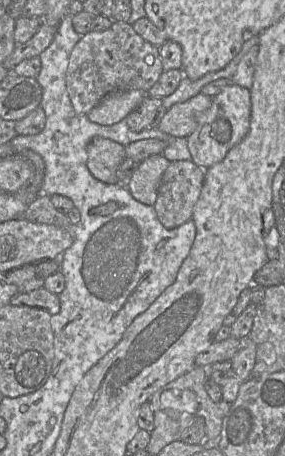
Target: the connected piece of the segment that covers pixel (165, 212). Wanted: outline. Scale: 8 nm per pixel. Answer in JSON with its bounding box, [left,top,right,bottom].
[154,160,205,229]

